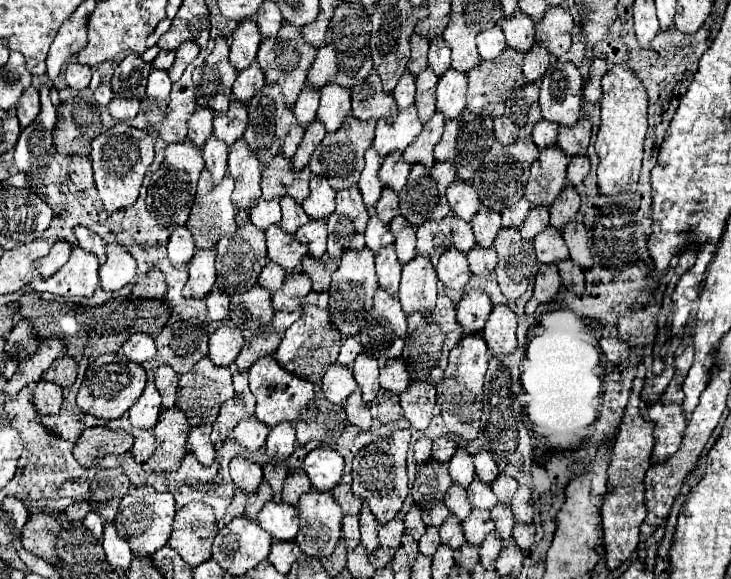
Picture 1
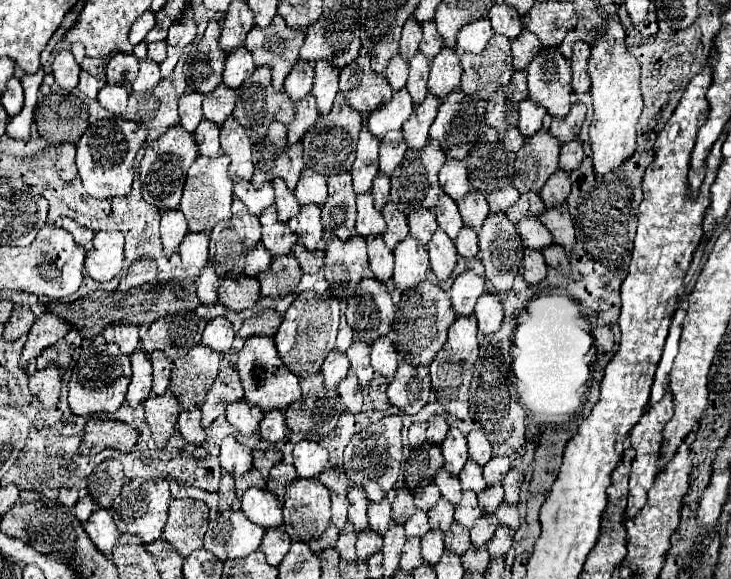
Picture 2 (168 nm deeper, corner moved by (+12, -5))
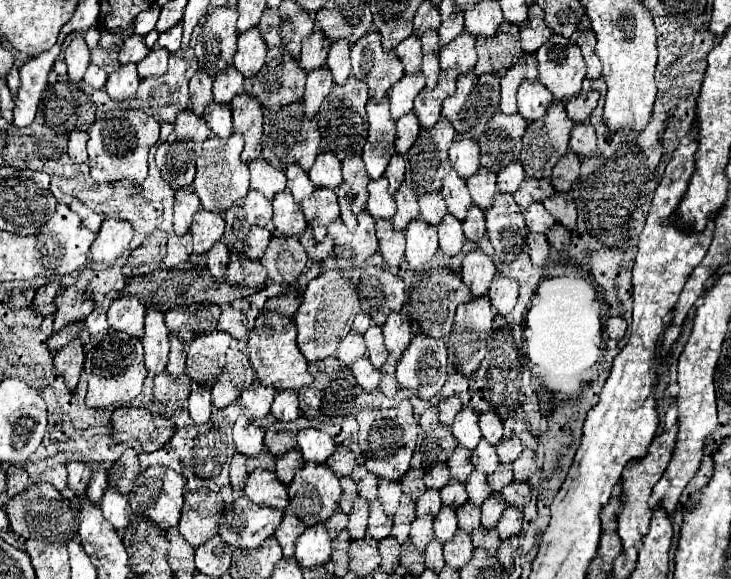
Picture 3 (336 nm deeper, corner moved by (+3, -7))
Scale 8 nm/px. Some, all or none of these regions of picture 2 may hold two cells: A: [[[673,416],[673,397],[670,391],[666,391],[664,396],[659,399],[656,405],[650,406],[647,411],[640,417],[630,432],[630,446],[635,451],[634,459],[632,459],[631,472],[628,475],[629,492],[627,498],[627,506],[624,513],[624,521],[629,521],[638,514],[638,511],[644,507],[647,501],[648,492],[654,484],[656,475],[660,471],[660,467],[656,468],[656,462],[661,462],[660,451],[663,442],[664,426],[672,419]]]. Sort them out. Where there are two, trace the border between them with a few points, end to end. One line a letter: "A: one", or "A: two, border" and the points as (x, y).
A: one

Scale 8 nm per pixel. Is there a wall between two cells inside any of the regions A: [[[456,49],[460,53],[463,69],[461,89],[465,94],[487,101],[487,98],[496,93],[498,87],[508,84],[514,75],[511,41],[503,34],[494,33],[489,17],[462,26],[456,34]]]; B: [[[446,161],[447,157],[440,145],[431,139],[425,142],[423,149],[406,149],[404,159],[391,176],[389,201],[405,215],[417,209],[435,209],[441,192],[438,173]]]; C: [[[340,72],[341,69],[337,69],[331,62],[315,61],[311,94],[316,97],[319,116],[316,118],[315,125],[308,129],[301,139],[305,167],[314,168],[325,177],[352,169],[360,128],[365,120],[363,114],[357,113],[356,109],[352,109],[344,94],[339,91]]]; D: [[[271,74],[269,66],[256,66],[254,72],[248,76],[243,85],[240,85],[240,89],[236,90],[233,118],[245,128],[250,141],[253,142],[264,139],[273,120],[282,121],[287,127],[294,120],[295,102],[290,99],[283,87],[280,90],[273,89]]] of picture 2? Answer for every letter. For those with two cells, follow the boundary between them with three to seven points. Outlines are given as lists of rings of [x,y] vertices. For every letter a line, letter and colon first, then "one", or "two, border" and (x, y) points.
A: two, border (494, 34), (487, 40), (480, 53), (464, 51), (460, 54)
B: one
C: two, border (340, 92), (335, 97), (329, 110), (325, 114), (319, 115)
D: one

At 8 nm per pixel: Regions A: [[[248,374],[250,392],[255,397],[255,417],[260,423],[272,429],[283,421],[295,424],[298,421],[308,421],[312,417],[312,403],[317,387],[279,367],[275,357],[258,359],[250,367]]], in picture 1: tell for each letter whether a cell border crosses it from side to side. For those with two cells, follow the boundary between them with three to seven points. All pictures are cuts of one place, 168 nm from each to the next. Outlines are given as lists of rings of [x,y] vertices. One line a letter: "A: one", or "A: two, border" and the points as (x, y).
A: one

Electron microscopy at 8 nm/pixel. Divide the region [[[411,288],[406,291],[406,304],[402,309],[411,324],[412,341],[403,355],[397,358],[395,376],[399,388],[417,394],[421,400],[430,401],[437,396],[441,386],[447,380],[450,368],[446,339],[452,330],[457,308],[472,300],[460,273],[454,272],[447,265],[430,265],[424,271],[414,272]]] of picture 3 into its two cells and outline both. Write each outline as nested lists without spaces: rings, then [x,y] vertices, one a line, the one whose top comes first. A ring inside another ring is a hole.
[[[430,265],[424,271],[414,272],[411,288],[406,291],[406,304],[402,309],[411,324],[412,335],[425,335],[434,339],[448,339],[457,308],[472,300],[460,273],[447,265]]]
[[[414,335],[410,346],[397,358],[396,367],[399,388],[430,401],[447,380],[450,364],[446,339]]]

